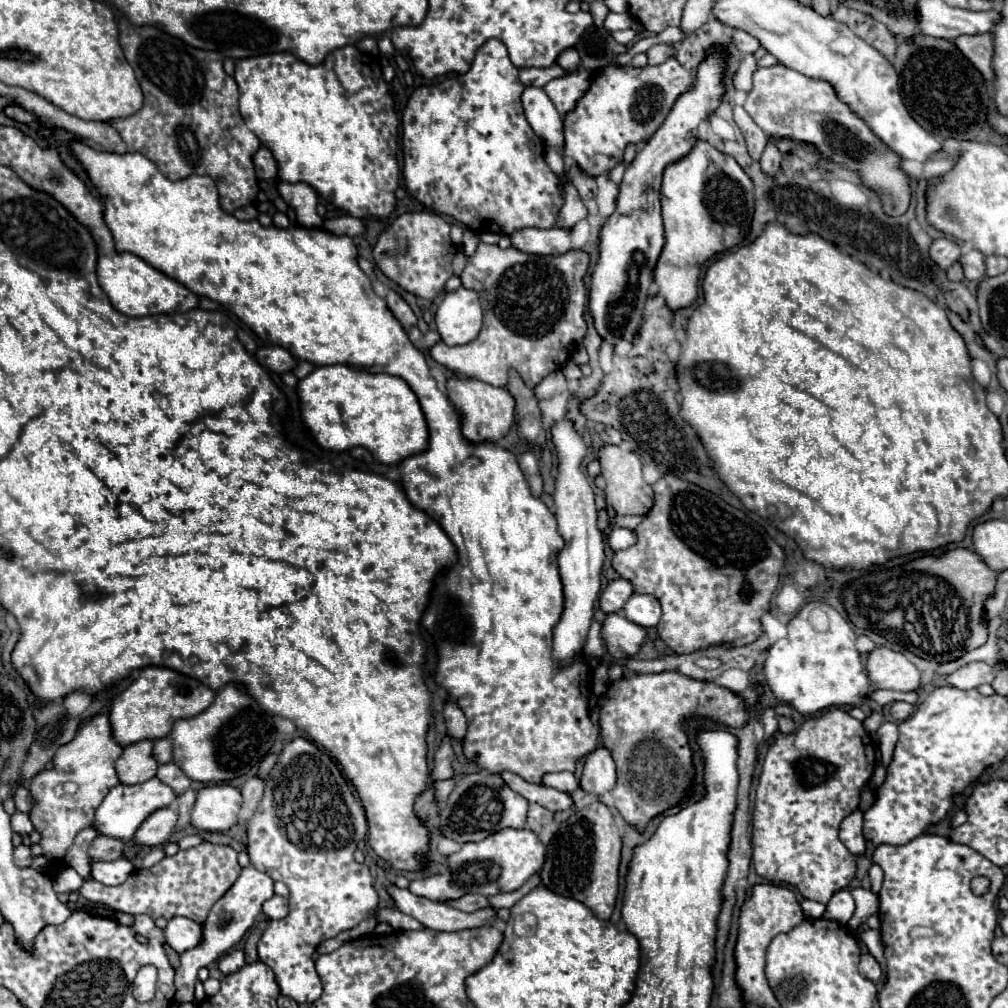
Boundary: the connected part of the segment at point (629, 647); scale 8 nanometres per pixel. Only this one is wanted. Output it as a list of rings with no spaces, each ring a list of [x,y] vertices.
[[[610,613],[602,623],[600,637],[606,645],[606,651],[614,659],[628,659],[638,653],[640,643],[646,637],[646,629],[618,613]]]

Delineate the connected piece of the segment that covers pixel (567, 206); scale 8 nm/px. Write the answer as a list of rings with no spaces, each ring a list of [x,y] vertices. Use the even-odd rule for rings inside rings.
[[[568,177],[560,179],[560,187],[562,187],[562,197],[564,197],[564,205],[560,207],[558,213],[558,221],[556,227],[562,229],[572,229],[578,221],[582,221],[586,217],[586,205],[580,201],[580,195],[576,193],[574,185],[570,183]]]

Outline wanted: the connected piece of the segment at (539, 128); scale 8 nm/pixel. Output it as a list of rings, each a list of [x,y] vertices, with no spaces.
[[[526,87],[522,95],[522,105],[526,119],[534,133],[548,145],[548,147],[564,147],[564,123],[562,115],[556,111],[544,89],[540,87]]]

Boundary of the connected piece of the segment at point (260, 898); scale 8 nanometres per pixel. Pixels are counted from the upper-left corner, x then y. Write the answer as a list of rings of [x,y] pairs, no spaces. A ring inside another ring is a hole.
[[[244,867],[240,877],[236,879],[236,883],[228,889],[228,893],[212,907],[206,923],[204,923],[204,941],[200,947],[194,947],[190,951],[186,951],[180,961],[182,965],[176,971],[174,977],[174,985],[176,985],[176,995],[174,1001],[176,1003],[194,1003],[196,1005],[196,997],[194,997],[194,983],[196,983],[196,973],[202,967],[208,967],[210,963],[214,963],[216,959],[220,959],[220,955],[224,955],[232,945],[236,945],[244,933],[252,927],[256,915],[262,911],[262,903],[266,899],[270,899],[274,895],[274,881],[258,871],[256,867]]]

